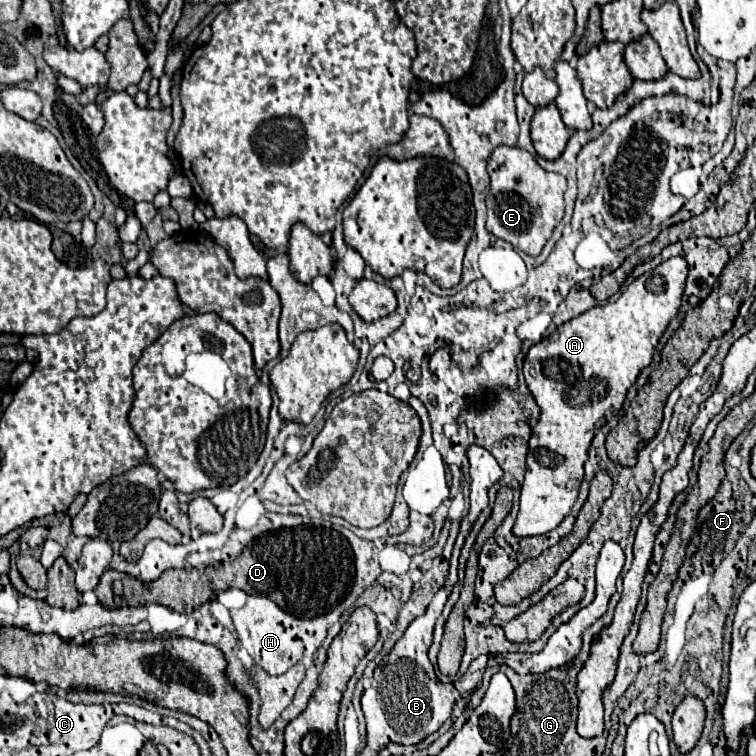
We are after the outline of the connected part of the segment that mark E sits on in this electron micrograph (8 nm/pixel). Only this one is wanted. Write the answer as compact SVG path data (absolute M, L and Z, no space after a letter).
M518 146L494 148L488 160L490 192L486 196L488 220L486 228L492 236L510 242L514 248L524 250L530 256L538 256L550 238L552 230L564 216L562 194L566 190L564 176L546 172L534 156Z

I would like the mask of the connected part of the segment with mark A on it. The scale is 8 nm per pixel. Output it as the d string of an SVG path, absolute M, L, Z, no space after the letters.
M680 256L670 258L670 260L662 262L662 264L658 264L654 270L644 272L642 276L638 276L638 278L620 294L620 298L618 298L616 302L598 304L598 306L594 306L594 308L582 312L580 316L576 316L576 318L564 322L564 324L558 328L558 332L556 332L554 336L550 336L550 338L538 342L538 344L534 344L534 346L528 350L528 354L526 354L526 358L524 358L524 368L522 368L522 370L524 370L524 378L526 378L528 390L532 392L532 396L534 396L538 408L540 408L540 418L538 418L538 424L532 428L532 436L530 436L530 440L528 440L526 474L524 474L524 482L522 482L520 510L518 510L514 528L512 528L512 534L514 534L514 536L524 538L524 536L546 534L546 532L550 532L552 528L556 528L556 526L564 520L564 516L570 512L570 508L574 506L576 496L578 496L578 486L580 486L580 482L582 482L582 478L584 478L584 462L586 462L586 458L588 458L588 446L590 446L594 434L600 430L600 426L602 426L608 418L612 418L612 416L622 408L622 402L624 402L624 398L626 398L626 392L628 392L630 384L636 380L636 376L640 374L640 370L652 362L652 350L654 350L654 346L658 344L658 340L660 340L664 328L668 326L668 322L676 316L676 312L678 312L678 308L680 308L680 300L682 300L684 286L686 286L686 276L688 276L688 264L686 264L686 260L680 258Z

